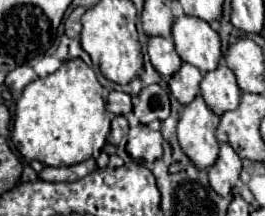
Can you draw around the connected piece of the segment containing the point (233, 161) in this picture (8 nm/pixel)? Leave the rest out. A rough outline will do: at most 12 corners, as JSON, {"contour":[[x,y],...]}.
{"contour":[[223,143],[207,169],[219,195],[229,195],[239,181],[241,159]]}

